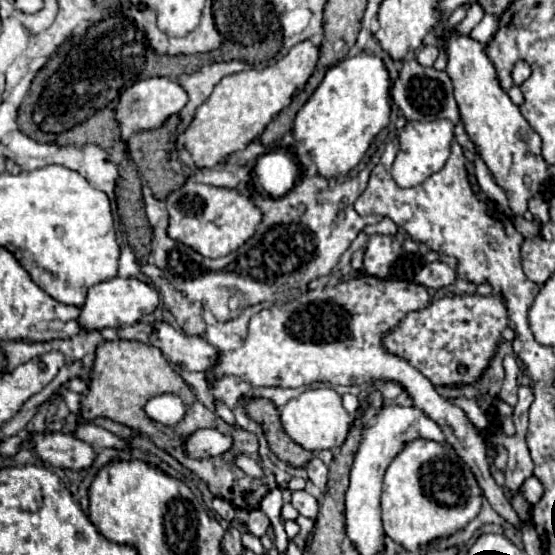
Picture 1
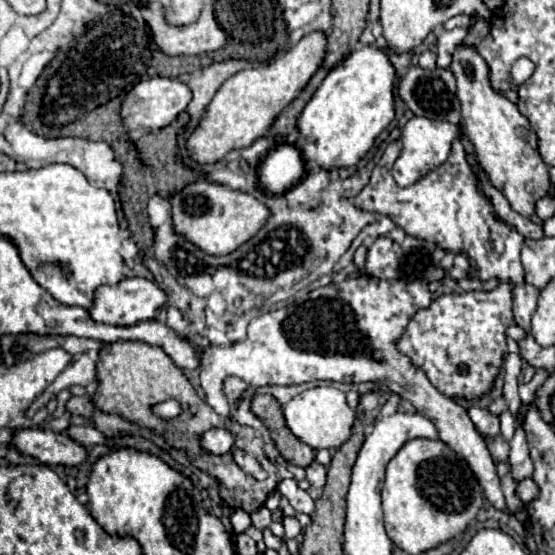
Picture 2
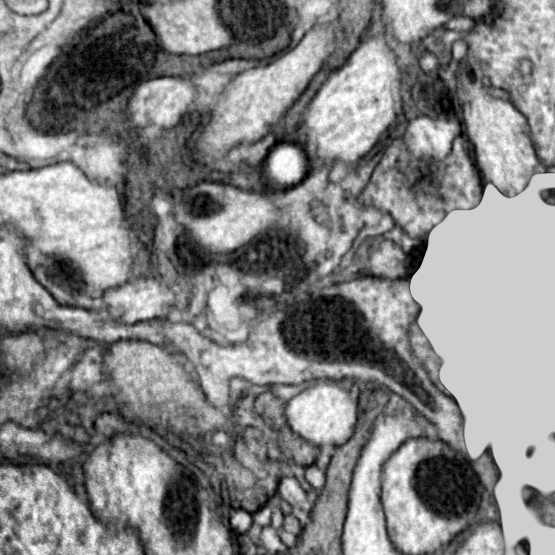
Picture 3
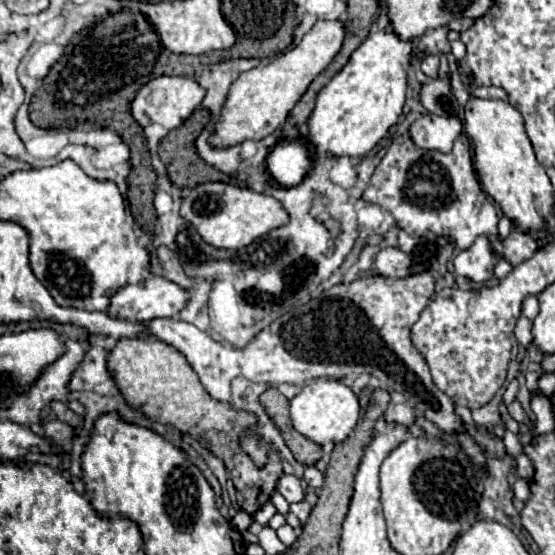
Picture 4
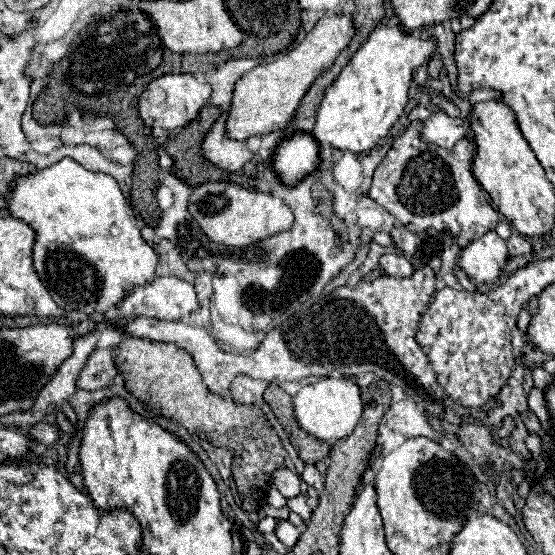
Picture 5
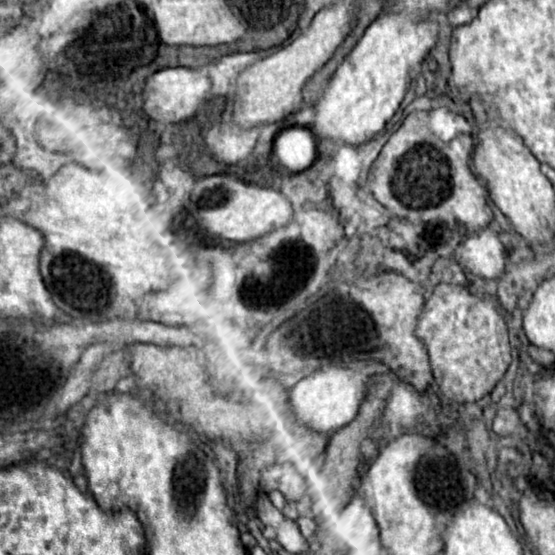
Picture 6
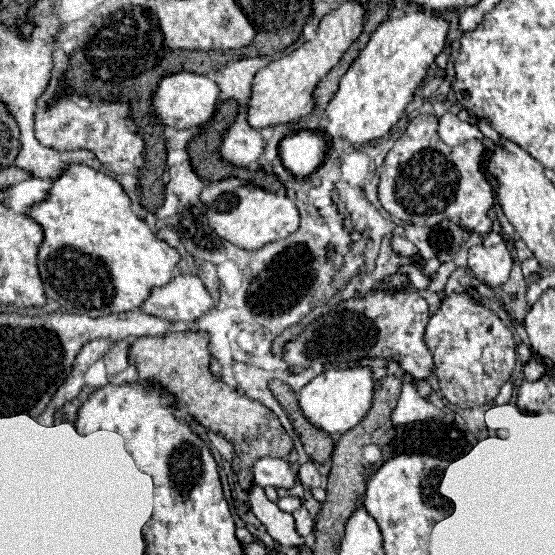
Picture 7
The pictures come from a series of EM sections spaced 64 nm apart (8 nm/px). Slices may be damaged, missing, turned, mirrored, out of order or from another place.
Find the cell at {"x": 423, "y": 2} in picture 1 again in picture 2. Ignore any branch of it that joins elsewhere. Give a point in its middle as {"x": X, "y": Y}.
{"x": 411, "y": 8}

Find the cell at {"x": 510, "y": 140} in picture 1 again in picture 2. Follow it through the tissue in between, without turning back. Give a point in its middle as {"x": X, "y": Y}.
{"x": 506, "y": 144}

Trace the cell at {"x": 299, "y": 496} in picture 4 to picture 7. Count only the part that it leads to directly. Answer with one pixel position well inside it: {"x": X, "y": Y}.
{"x": 275, "y": 472}

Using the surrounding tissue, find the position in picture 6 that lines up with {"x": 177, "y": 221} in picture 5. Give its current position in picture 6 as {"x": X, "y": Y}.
{"x": 172, "y": 216}

